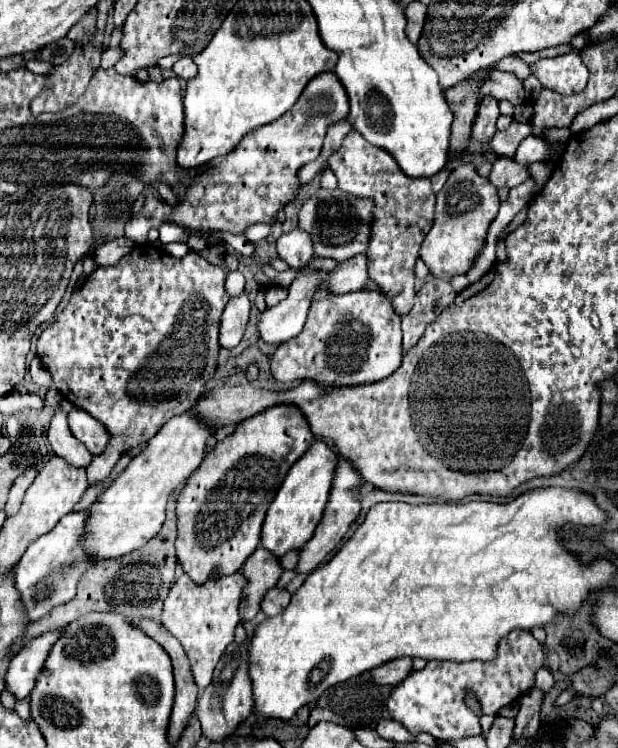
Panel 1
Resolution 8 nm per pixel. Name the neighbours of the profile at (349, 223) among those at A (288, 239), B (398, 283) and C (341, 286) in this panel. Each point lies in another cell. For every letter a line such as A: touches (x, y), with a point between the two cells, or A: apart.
A: touches (310, 238)
B: touches (372, 212)
C: touches (352, 256)

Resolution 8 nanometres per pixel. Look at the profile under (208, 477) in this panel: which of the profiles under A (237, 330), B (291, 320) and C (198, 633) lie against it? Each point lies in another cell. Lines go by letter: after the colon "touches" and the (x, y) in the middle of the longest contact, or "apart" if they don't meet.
A: apart
B: apart
C: touches (209, 575)

